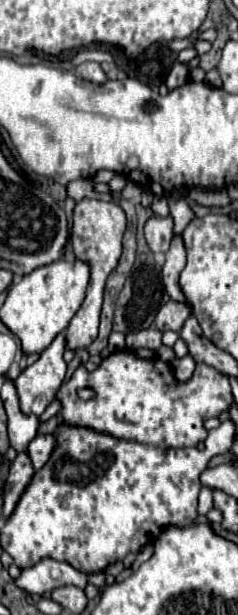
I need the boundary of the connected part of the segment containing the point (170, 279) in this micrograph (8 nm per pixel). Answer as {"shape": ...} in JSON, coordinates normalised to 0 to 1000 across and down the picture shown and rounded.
{"shape":[[[727,387],[718,403],[702,410],[702,423],[685,433],[685,462],[702,478],[718,481],[718,488],[744,491],[786,491],[761,465],[752,465],[752,446],[777,433],[777,407],[769,407],[769,393],[761,387]]]}

